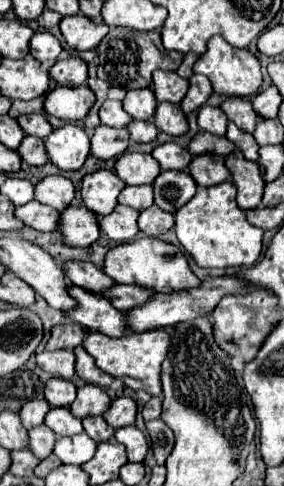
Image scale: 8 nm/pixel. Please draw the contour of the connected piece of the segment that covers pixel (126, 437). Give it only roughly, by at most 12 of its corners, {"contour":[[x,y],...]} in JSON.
{"contour":[[136,426],[114,432],[116,442],[126,446],[128,462],[144,462],[146,436]]}

